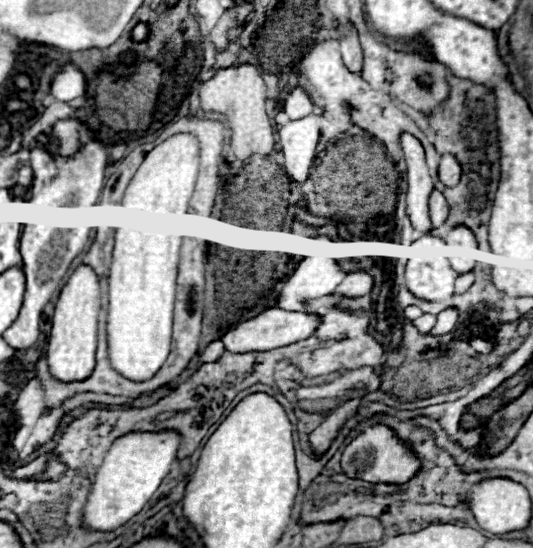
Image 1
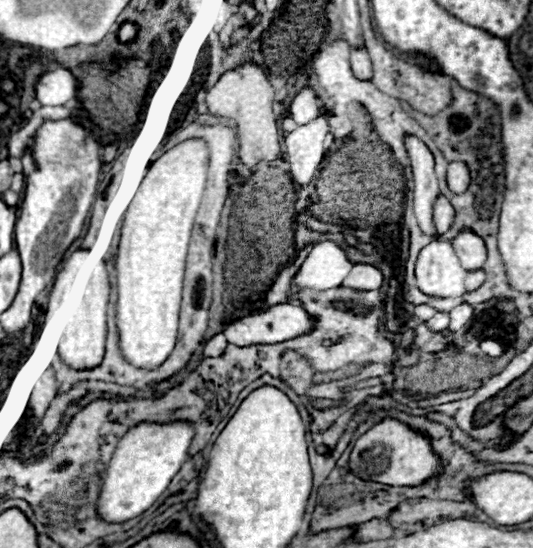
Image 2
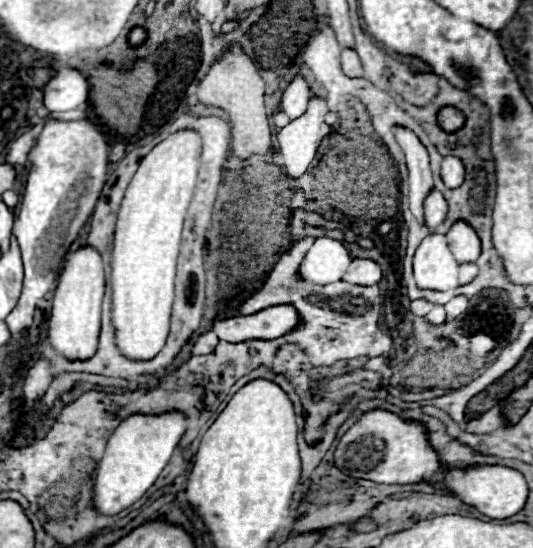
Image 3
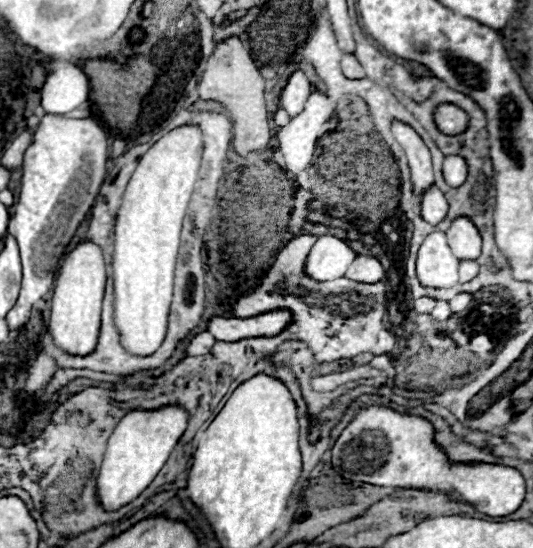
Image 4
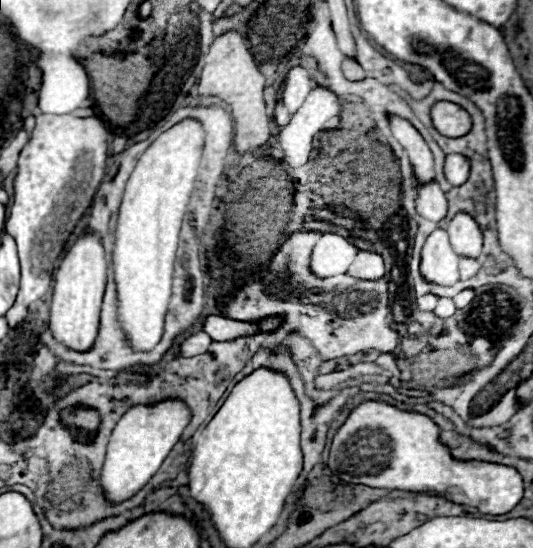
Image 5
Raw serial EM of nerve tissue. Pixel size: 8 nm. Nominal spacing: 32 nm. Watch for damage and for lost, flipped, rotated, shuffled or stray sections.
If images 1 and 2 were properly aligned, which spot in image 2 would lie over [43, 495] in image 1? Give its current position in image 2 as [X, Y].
[53, 488]

